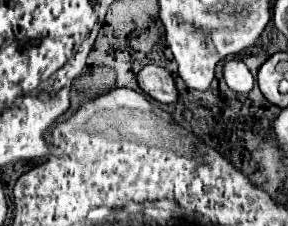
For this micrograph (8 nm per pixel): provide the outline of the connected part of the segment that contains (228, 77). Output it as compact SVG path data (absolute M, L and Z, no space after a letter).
M230 59L224 63L222 67L222 73L224 73L224 81L226 85L236 91L236 93L248 93L252 91L254 87L254 77L252 73L248 71L248 67L244 65L244 61L240 59Z

